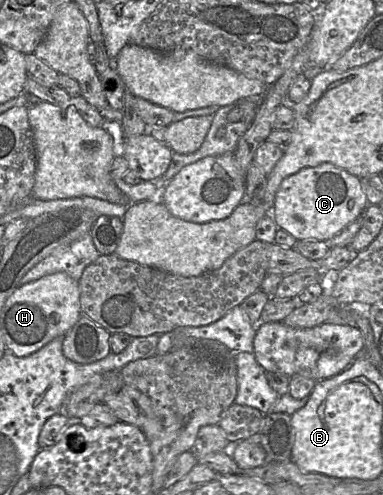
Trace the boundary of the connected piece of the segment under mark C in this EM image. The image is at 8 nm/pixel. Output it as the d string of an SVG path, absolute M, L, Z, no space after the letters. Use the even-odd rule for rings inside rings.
M322 163L315 167L302 168L282 180L275 195L272 219L278 229L287 231L297 241L329 241L354 219L361 217L367 205L367 198L358 177L331 163Z

